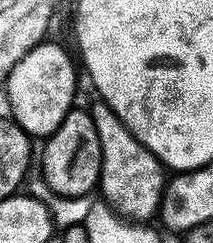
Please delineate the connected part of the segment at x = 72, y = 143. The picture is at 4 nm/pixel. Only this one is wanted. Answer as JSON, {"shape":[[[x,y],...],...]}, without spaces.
{"shape":[[[74,109],[63,117],[59,129],[44,140],[45,148],[40,148],[39,163],[45,174],[45,183],[57,195],[77,199],[88,191],[96,192],[101,181],[101,150],[99,133],[95,133],[95,121],[88,110]]]}

